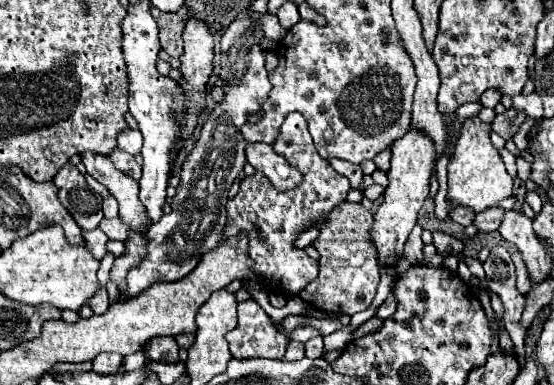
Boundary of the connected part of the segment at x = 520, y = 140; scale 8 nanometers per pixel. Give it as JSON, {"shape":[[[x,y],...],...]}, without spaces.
{"shape":[[[531,118],[526,119],[525,122],[520,126],[519,130],[512,137],[512,140],[519,151],[528,149],[527,135],[535,122],[536,120]]]}

